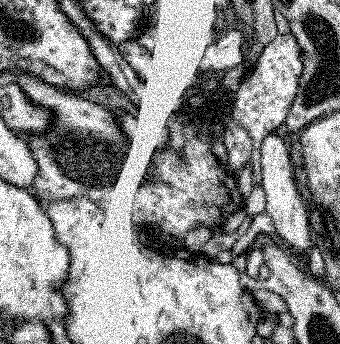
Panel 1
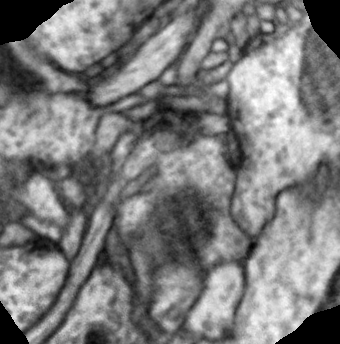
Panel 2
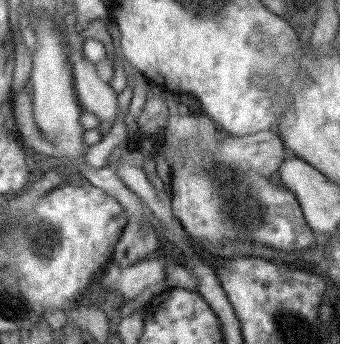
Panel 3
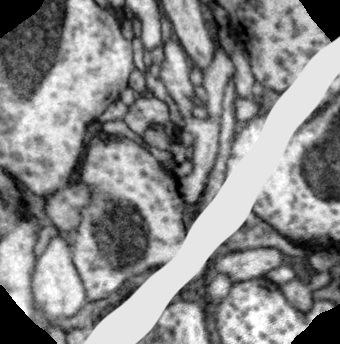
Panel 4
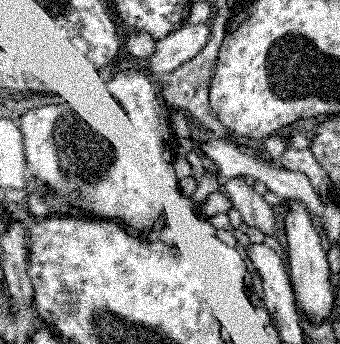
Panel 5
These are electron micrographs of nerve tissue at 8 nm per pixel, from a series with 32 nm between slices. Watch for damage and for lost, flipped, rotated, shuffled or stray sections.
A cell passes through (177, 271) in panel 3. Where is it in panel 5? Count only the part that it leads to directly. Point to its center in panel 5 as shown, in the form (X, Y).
(141, 45)

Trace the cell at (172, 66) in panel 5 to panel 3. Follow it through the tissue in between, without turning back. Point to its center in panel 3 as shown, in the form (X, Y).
(131, 280)

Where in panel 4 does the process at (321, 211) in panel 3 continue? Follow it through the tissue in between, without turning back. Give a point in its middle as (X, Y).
(57, 288)

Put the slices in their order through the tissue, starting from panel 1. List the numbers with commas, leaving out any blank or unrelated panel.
1, 2, 3, 4, 5

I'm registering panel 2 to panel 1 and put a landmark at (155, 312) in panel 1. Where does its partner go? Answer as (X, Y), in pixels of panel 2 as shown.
(296, 127)

